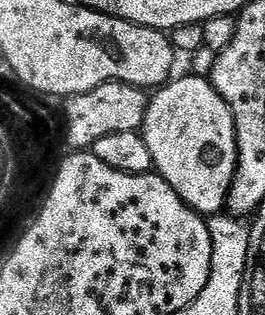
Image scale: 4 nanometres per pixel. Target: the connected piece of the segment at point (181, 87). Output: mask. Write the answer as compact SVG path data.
M176 76L159 87L148 99L142 133L146 140L146 148L150 148L155 173L164 178L166 184L174 188L174 192L178 192L178 196L191 210L201 216L211 216L221 213L227 207L228 193L238 164L238 140L232 110L207 77Z

